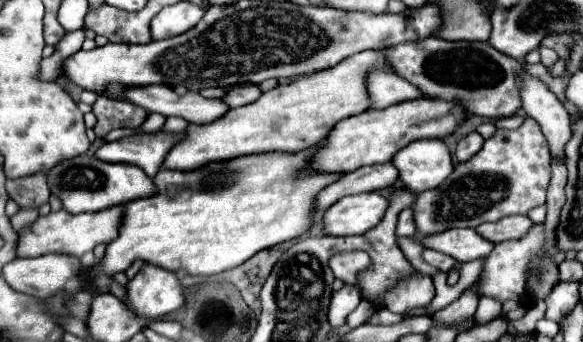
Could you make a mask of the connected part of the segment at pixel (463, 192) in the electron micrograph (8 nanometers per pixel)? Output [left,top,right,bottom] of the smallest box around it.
[414,117,550,235]

